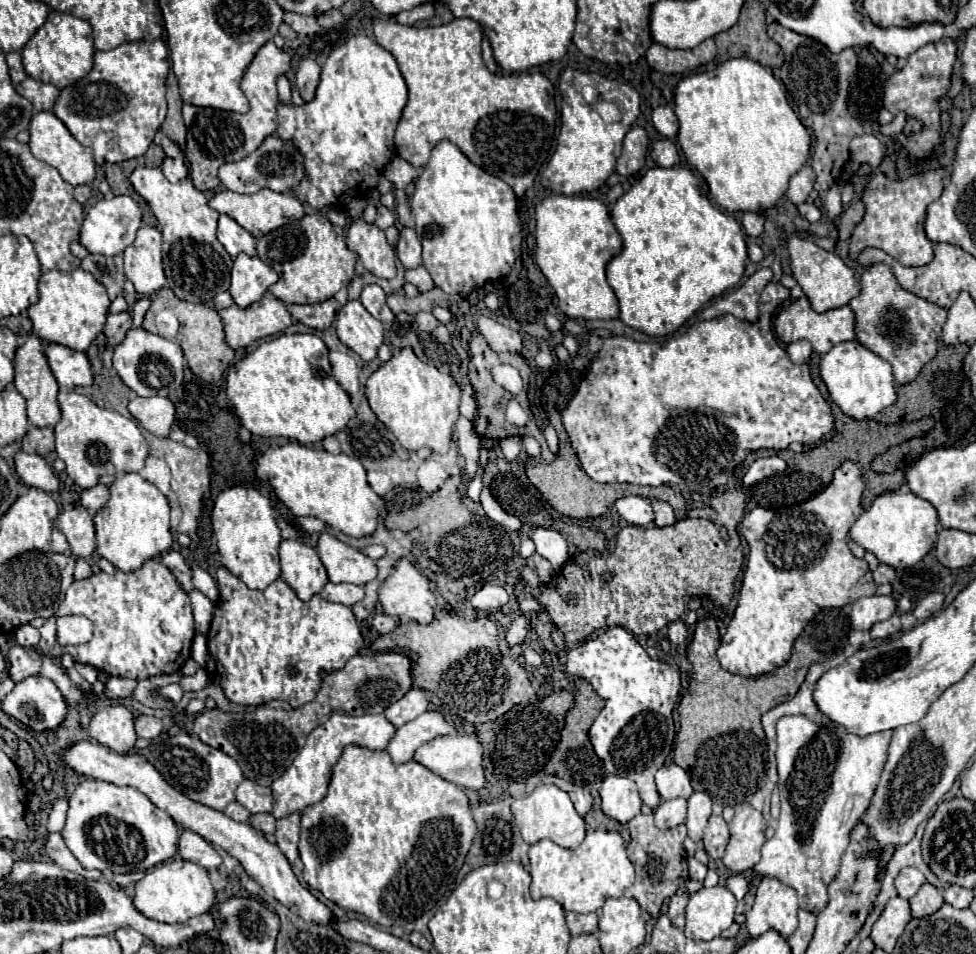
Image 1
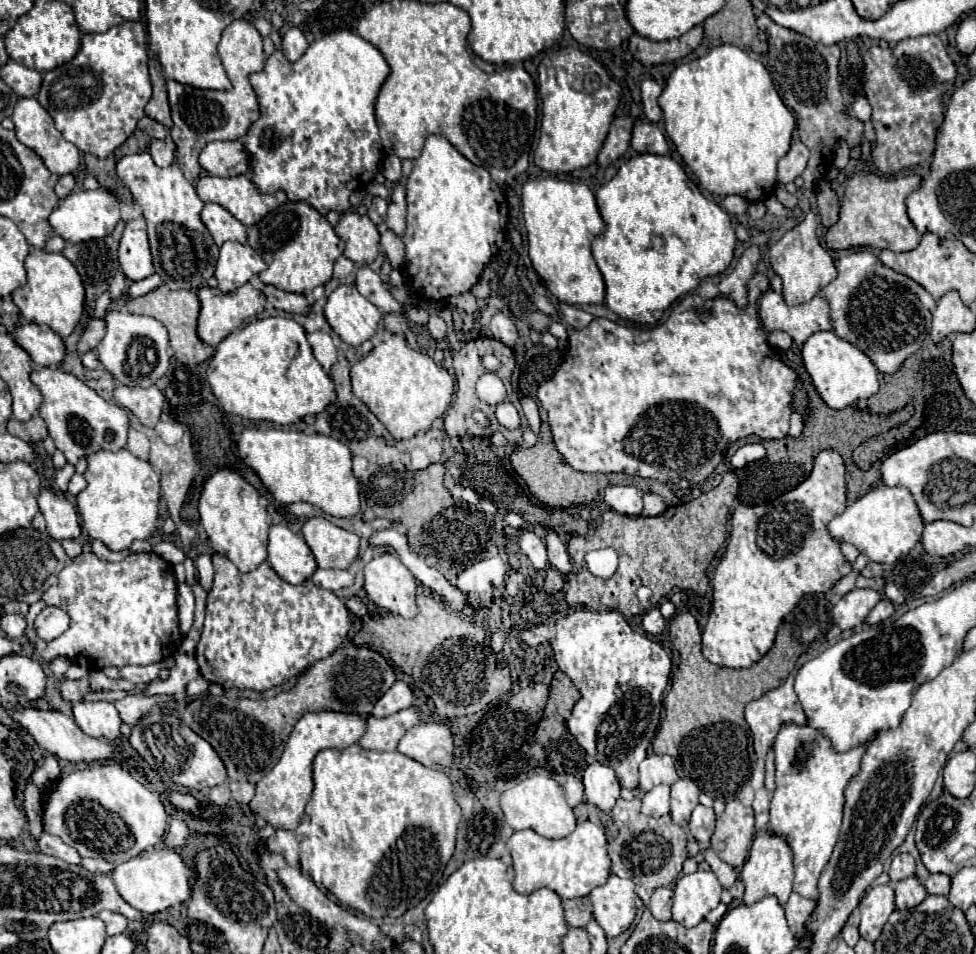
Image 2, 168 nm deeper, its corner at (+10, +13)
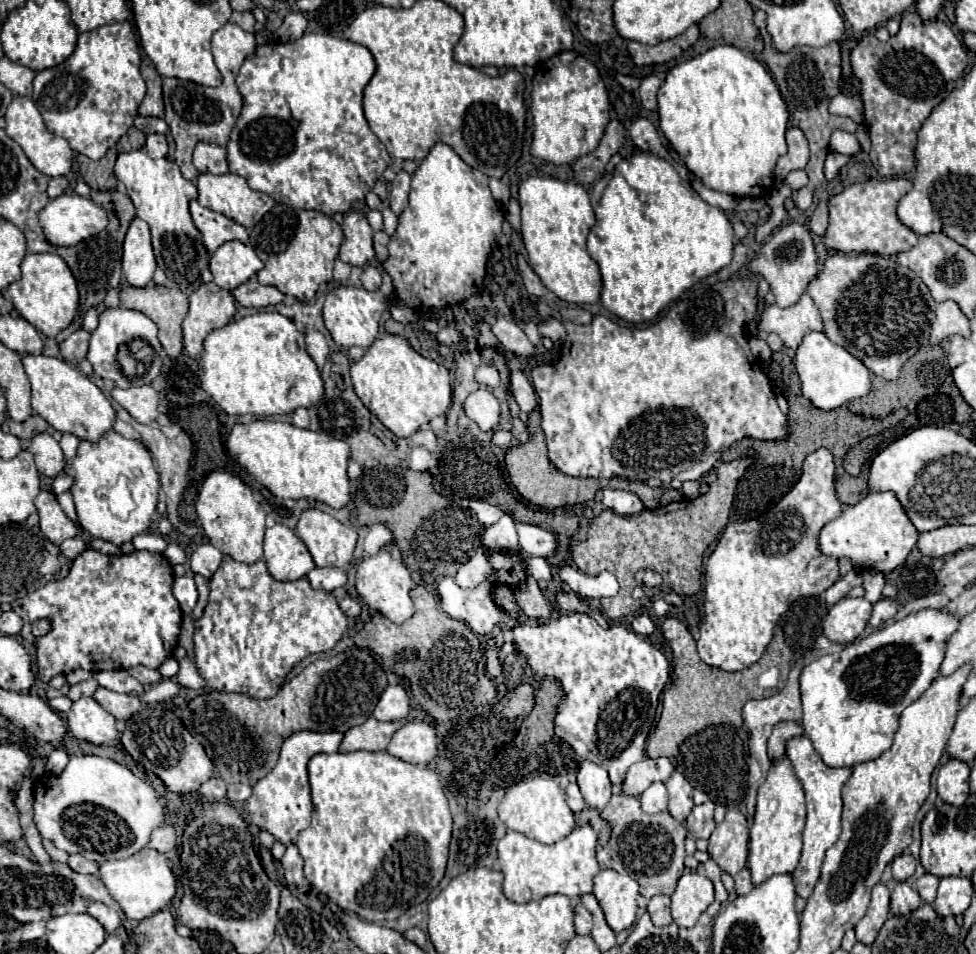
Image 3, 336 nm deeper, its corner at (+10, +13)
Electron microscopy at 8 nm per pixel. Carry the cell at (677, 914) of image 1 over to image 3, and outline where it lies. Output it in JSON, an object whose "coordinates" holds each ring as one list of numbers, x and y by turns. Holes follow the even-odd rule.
{"coordinates":[[654,896,648,902,648,914,654,922,654,926,668,926,672,924,672,916,670,916,670,896]]}

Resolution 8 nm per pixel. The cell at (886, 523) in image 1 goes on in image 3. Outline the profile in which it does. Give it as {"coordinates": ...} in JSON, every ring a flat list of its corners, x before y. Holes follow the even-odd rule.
{"coordinates":[[870,492,854,506,844,506,842,514,828,522,818,536,818,546,824,556,834,560,848,558,860,572,872,568,878,572,892,572,904,564,910,550,916,546,918,530,912,526,902,504,892,492]]}

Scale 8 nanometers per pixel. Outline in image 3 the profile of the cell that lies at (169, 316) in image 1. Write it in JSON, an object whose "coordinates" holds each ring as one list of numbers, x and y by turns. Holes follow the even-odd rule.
{"coordinates":[[122,286,120,288,120,302,126,308,138,310,146,314,154,324,158,326,158,340,166,354,170,358,176,358,182,354,182,320,188,312,188,296,178,290,178,288,166,288,166,286,144,286,144,288,134,288,134,286]]}

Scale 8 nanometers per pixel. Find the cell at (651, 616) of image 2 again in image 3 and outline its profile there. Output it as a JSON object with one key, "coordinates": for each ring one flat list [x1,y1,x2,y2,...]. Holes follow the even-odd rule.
{"coordinates":[[638,614,638,616,630,622,630,628,632,628,636,634,640,634,640,636,648,636,648,634,654,632,654,622,652,622,652,618,650,618,648,614]]}

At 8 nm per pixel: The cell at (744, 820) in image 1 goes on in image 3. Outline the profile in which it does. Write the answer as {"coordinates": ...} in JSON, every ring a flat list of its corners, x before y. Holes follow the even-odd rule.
{"coordinates":[[738,808,726,812,722,824,716,826,708,840,710,858,728,874,736,874,746,866,748,856,748,822]]}

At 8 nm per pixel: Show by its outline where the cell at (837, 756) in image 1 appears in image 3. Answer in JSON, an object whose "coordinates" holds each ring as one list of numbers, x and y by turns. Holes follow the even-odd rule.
{"coordinates":[[798,736,792,738,786,744,786,756,790,758,796,776,800,778,800,782,804,784,804,792,806,792,806,806,808,806,808,820,806,820,806,828,804,828,804,846,802,846,802,856,800,856,800,870,794,872,794,884,796,884,796,892,802,898,808,898,818,882,820,876,820,868,822,868,822,860,826,850,838,840,840,836,840,814,842,814,842,798,840,798,840,790,844,786,844,782,850,778,852,768,828,768,820,754,814,750,812,742,806,736]]}

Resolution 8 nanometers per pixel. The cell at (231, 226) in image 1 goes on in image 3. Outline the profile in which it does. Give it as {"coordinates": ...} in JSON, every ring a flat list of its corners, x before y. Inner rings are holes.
{"coordinates":[[190,200,190,214,192,214,194,226,202,234,202,242,206,246,208,256,212,256,218,250,218,246,230,240,240,240,242,244,248,244,248,232,244,226,236,224,224,214,218,214,210,208,200,206,198,200]]}

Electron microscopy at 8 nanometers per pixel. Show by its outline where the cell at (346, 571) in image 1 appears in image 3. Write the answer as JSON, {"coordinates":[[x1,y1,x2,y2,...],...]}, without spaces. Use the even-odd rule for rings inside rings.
{"coordinates":[[308,508,302,512,296,534,310,550,316,566,346,568,352,560,358,534,354,528,344,526,330,514]]}

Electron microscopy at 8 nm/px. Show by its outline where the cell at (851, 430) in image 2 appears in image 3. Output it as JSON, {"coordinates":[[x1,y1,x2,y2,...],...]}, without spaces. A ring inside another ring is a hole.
{"coordinates":[[784,352,782,356,782,382,784,382,784,396,788,400,788,412,790,412,790,428,788,428,788,436,784,440,776,440,776,442,762,442,762,440,744,440,742,446,752,448,754,450,754,460,750,464,750,468,746,470,746,474,740,478,738,482,738,490,736,490,736,498,734,498,734,506,732,506,732,516,730,516,730,524,734,522,748,522,760,516,770,514,770,510,792,490,792,486,798,482,800,478,800,468,802,462,808,454,812,454,816,448,824,446,832,452,834,456,834,464,836,464,836,492,838,492,838,500,842,504,856,504,860,502,866,494,868,494,868,478,866,476,850,476,844,472,842,468,842,460,846,456,846,452,856,446,860,440,874,436,878,432,882,432,880,422,876,422,874,418,864,418,858,414,852,414,846,406,840,406,838,410,818,410,810,404,810,400,806,400,800,392,800,378,794,370,794,362,790,358,790,354]]}

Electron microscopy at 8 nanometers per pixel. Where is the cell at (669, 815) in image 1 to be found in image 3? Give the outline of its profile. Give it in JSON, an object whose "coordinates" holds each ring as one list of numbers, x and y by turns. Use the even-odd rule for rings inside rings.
{"coordinates":[[654,782,650,784,642,796,640,796,640,804,642,804,642,810,646,814,658,814,658,812,664,812,666,806,668,806,668,792,666,792,666,786,662,782]]}

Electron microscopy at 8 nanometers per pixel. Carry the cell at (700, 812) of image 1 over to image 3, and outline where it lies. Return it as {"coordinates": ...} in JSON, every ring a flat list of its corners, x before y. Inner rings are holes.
{"coordinates":[[674,772,670,776,670,780,666,782,666,788,668,788,668,812,678,820,678,822,684,822,686,816,692,812,694,808,694,802,692,802,692,786,690,782]]}

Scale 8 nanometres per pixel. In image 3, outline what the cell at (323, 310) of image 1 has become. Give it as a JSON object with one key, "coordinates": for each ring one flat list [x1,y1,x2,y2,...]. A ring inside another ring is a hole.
{"coordinates":[[250,278,248,282,240,284,234,292,232,292,234,300,240,306,272,306,272,304,280,304,284,300,284,294,274,288,274,286,262,286,256,278]]}

